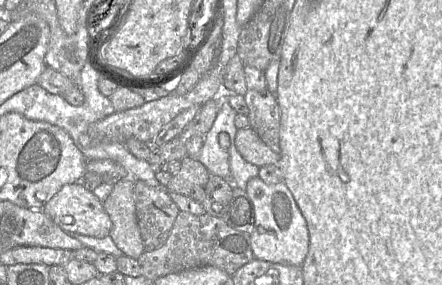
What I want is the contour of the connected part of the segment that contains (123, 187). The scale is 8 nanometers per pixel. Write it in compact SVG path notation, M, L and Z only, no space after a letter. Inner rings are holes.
M115 181L103 207L112 221L109 236L124 255L137 259L145 250L137 224L134 181Z

